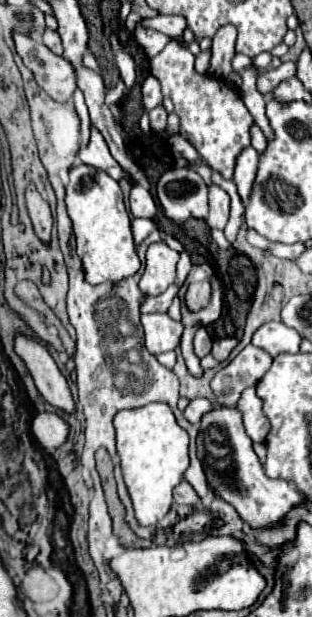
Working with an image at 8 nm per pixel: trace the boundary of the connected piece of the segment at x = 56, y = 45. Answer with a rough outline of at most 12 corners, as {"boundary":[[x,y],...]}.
{"boundary":[[45,28],[43,42],[51,52],[63,54],[57,30]]}

